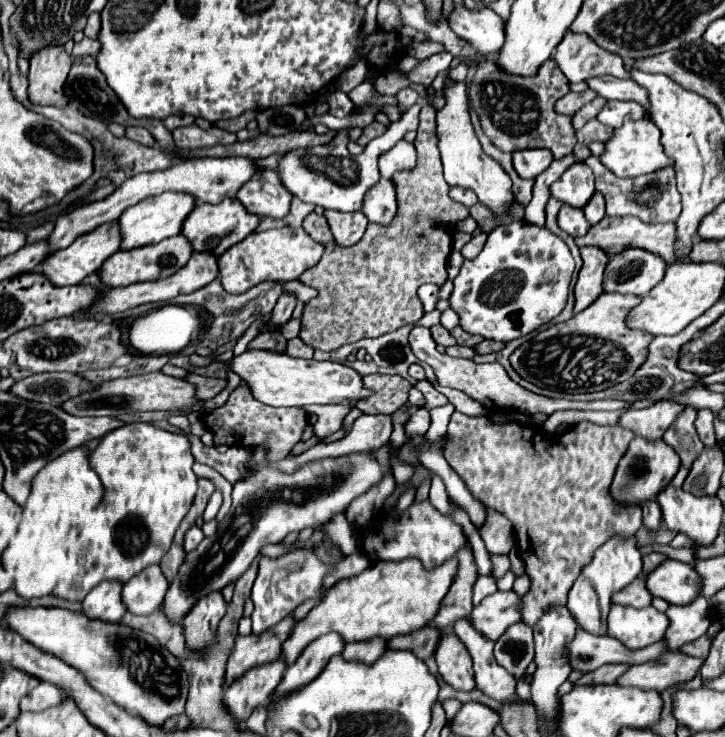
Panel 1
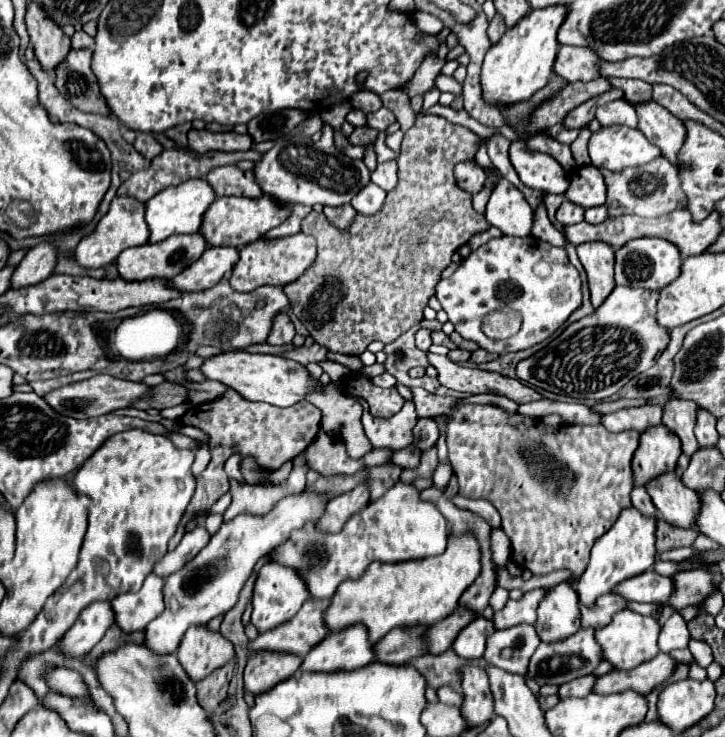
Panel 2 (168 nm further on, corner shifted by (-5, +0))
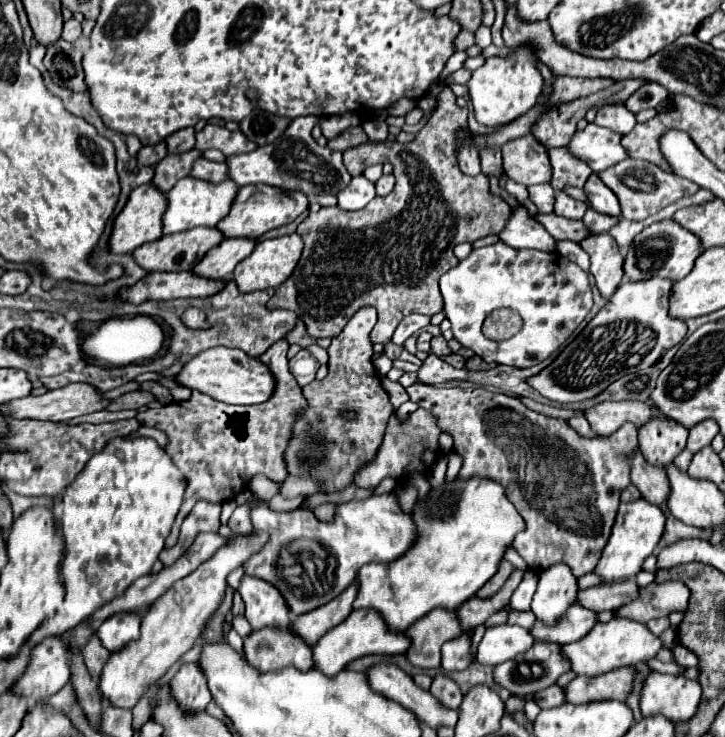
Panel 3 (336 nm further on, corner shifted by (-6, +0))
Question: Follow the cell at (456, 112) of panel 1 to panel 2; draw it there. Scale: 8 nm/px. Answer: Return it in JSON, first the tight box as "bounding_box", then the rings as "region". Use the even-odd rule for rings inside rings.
{"bounding_box":[482,169,534,237],"region":[[[482,169],[482,171],[486,177],[498,179],[486,205],[486,221],[498,227],[504,235],[514,237],[530,235],[534,209],[526,203],[524,195],[496,169]]]}

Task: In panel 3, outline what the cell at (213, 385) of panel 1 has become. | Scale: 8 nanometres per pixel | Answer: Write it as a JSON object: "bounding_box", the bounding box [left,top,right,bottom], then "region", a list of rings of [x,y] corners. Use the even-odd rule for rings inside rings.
{"bounding_box":[107,391,153,411],"region":[[[131,391],[121,395],[119,399],[111,401],[107,405],[107,411],[121,411],[121,409],[139,409],[145,407],[147,403],[153,403],[153,395],[151,393],[143,393],[143,391]]]}

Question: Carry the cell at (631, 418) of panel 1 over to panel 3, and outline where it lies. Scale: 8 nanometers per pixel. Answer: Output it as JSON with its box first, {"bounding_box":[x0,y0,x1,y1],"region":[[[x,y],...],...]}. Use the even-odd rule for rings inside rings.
{"bounding_box":[583,401,651,435],"region":[[[603,401],[583,411],[595,435],[611,435],[623,423],[631,421],[637,427],[651,419],[651,407],[641,401]]]}

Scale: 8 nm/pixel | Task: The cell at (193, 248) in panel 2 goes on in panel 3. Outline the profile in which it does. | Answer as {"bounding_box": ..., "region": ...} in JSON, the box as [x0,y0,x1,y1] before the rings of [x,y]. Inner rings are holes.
{"bounding_box":[133,227,223,273],"region":[[[195,227],[195,229],[187,229],[183,233],[171,233],[171,235],[163,235],[157,241],[145,243],[141,247],[137,247],[133,251],[133,257],[137,261],[139,267],[143,267],[147,273],[153,271],[189,271],[193,269],[203,255],[213,249],[217,243],[223,241],[223,233],[219,229],[211,229],[211,227]]]}

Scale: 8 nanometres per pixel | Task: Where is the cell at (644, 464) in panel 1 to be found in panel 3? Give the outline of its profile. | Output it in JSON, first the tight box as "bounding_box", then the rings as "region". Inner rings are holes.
{"bounding_box":[639,419,689,467],"region":[[[651,419],[639,427],[639,447],[651,465],[665,467],[685,449],[689,431],[669,419]]]}

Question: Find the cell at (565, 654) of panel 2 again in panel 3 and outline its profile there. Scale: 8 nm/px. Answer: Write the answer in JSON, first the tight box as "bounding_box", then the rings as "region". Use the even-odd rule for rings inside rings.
{"bounding_box":[493,643,567,695],"region":[[[533,643],[529,651],[499,663],[493,669],[493,681],[513,695],[531,695],[553,685],[561,673],[567,673],[567,663],[559,659],[559,645]]]}

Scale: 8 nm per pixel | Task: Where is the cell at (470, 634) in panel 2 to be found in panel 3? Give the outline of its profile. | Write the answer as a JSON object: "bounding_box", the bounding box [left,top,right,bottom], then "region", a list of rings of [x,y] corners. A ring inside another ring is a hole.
{"bounding_box":[441,633,471,673],"region":[[[467,633],[451,643],[443,645],[443,659],[441,659],[441,667],[443,671],[451,673],[451,671],[461,671],[467,669],[471,663],[471,655],[469,655],[469,645],[471,639],[467,637]]]}

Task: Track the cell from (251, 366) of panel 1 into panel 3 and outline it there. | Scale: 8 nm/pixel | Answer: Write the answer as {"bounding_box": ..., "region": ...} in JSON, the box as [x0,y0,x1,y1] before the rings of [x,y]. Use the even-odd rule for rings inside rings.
{"bounding_box":[175,347,273,405],"region":[[[211,347],[207,351],[197,353],[193,359],[189,359],[183,369],[175,375],[175,381],[181,387],[197,389],[203,395],[209,395],[215,401],[231,403],[231,405],[255,405],[263,403],[271,397],[273,381],[271,371],[259,363],[259,359],[251,359],[247,353],[239,349],[229,347]]]}

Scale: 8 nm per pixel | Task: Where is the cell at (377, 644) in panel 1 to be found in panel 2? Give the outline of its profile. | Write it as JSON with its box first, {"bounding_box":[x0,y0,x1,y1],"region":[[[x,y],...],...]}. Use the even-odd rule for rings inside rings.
{"bounding_box":[374,627,426,665],"region":[[[426,627],[390,631],[374,645],[376,659],[386,665],[404,665],[416,655],[426,653],[426,645],[422,639],[424,631]]]}

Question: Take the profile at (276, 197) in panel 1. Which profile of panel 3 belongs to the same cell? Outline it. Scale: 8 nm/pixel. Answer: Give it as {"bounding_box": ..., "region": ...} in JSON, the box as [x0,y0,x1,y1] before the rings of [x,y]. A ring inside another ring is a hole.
{"bounding_box":[189,157,227,183],"region":[[[199,157],[199,159],[195,159],[189,175],[195,177],[195,179],[219,183],[219,181],[227,179],[227,165],[225,163],[217,163],[217,161],[207,161],[207,159]]]}

